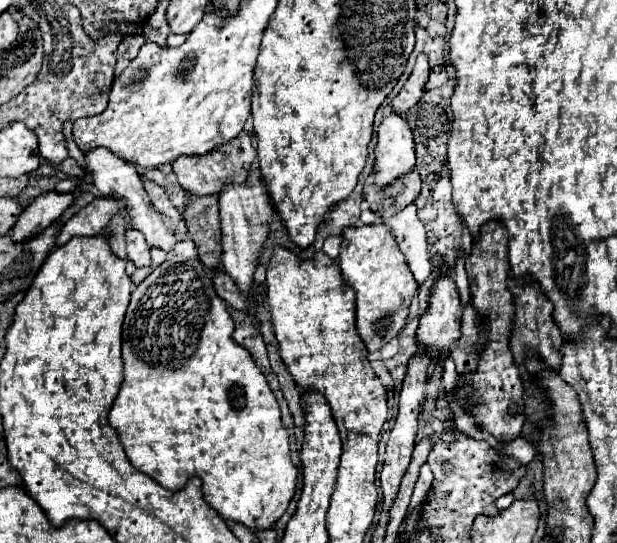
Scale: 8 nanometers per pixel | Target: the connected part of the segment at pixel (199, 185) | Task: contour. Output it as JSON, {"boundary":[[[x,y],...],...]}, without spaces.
{"boundary":[[[242,130],[238,136],[234,136],[234,140],[226,142],[222,148],[214,148],[214,152],[208,152],[208,156],[180,156],[178,160],[174,160],[172,170],[184,190],[190,190],[196,196],[206,196],[220,192],[222,184],[226,184],[228,180],[242,182],[254,158],[256,152],[252,146],[252,136],[246,130]]]}

